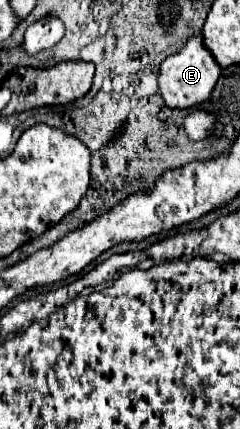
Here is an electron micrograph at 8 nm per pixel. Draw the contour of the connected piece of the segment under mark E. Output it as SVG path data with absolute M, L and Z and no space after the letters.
M193 36L191 40L185 42L185 46L181 50L177 50L175 54L167 56L161 62L159 90L169 108L191 108L195 104L209 100L219 74L221 74L221 68L215 62L215 58L211 56L211 52L203 46L203 38Z

